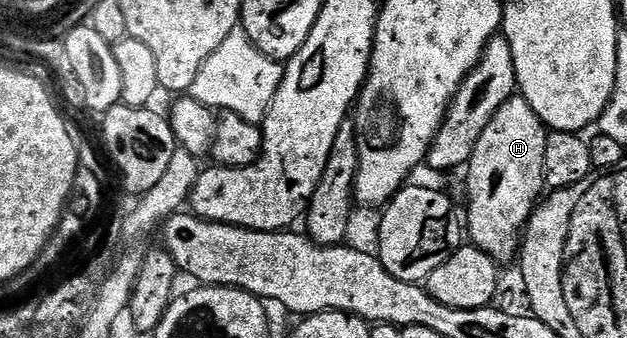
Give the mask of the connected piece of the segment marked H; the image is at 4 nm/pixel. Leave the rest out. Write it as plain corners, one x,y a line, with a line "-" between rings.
514,95
507,103
503,103
503,107
499,107
499,111
495,111
495,115
491,119
491,123
487,123
487,131
483,131
483,135
479,139
479,143
475,147
475,151
471,155
467,172
469,172
469,225
467,221
467,237
477,248
482,249
488,257
493,258
498,263
504,263
518,256
519,246
523,240
523,230
529,223
529,218
533,216
533,210
538,204
539,198
542,196
541,189
546,188
545,172
543,171
543,151
547,147
547,127
539,119
539,115
535,115
535,111
525,102
525,98
520,95

